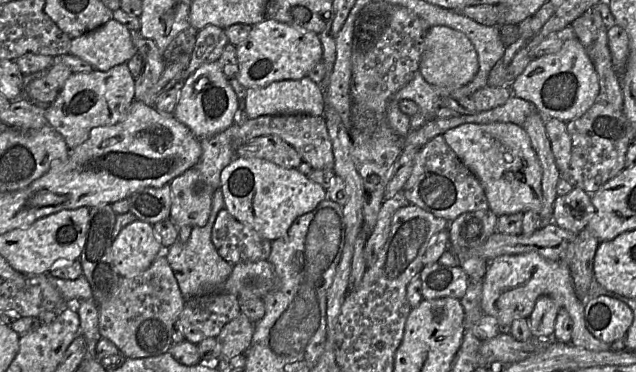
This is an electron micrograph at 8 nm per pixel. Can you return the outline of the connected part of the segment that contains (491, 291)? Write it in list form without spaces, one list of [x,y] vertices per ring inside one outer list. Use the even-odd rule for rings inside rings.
[[[536,252],[501,255],[491,261],[483,280],[481,308],[485,314],[496,318],[502,332],[508,332],[516,319],[527,318],[537,299],[547,295],[565,309],[572,321],[571,344],[591,351],[611,350],[611,344],[596,339],[584,324],[584,303],[575,295],[568,265],[563,261],[551,261]]]

